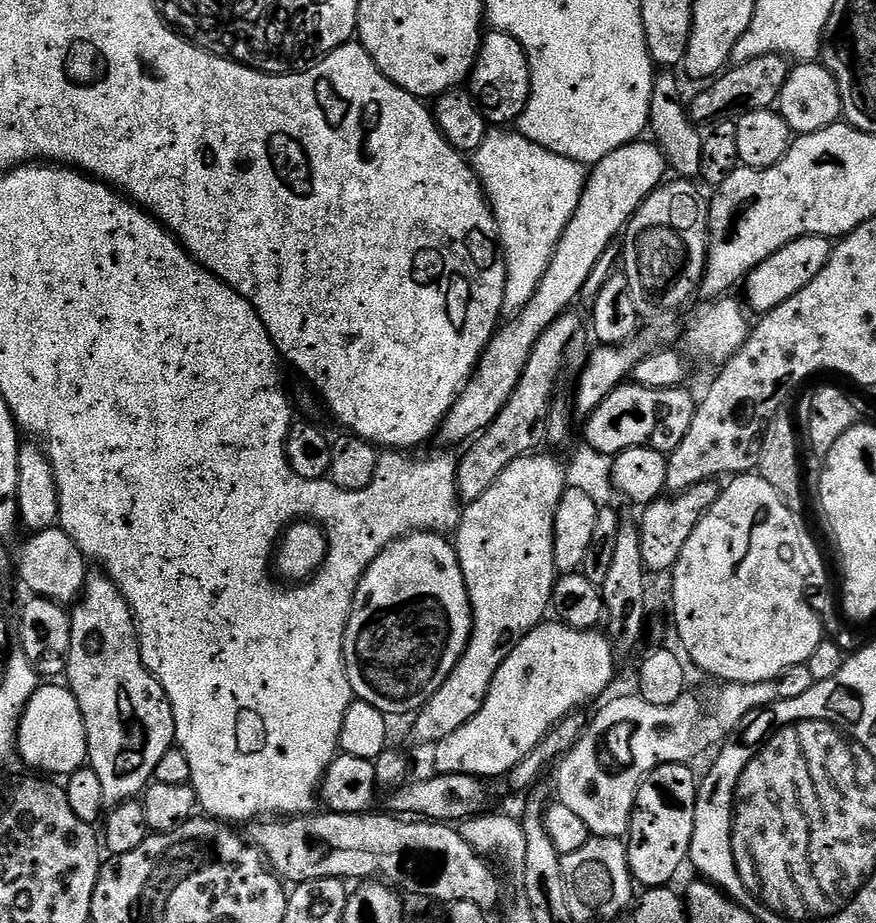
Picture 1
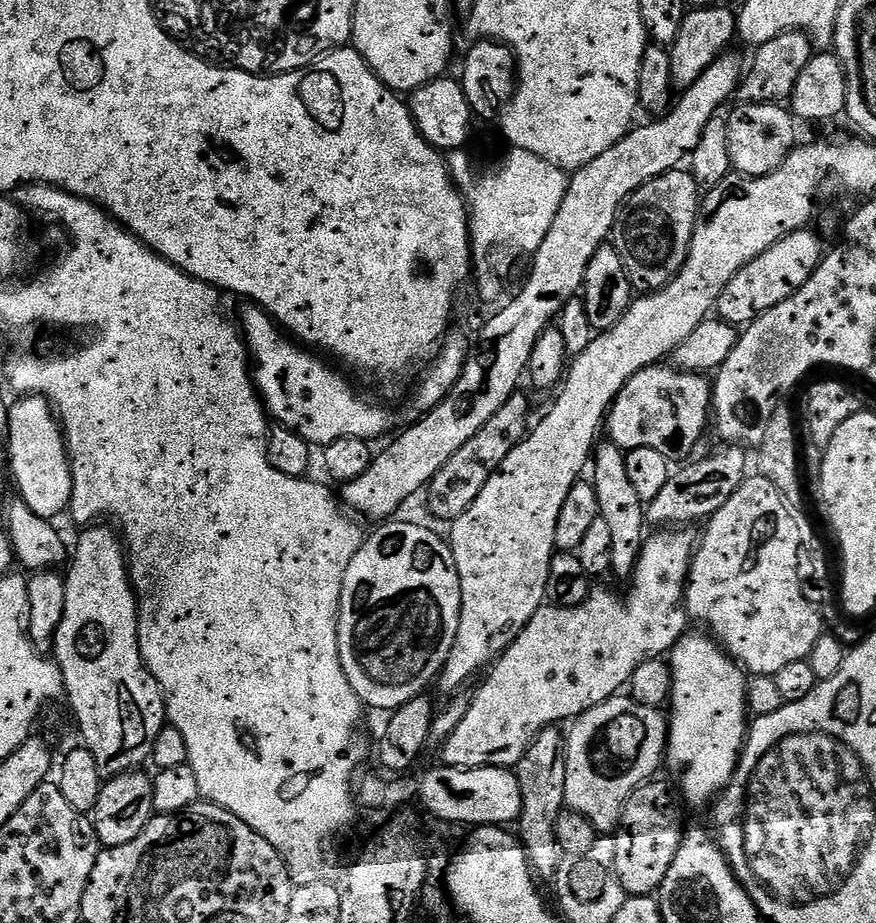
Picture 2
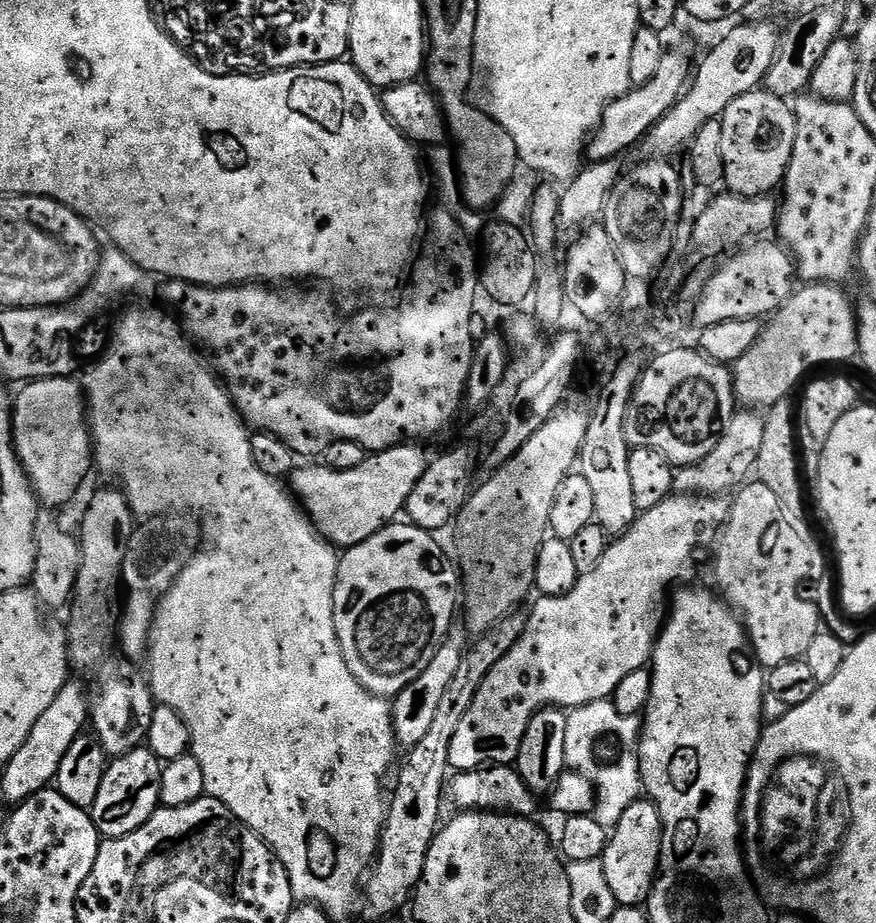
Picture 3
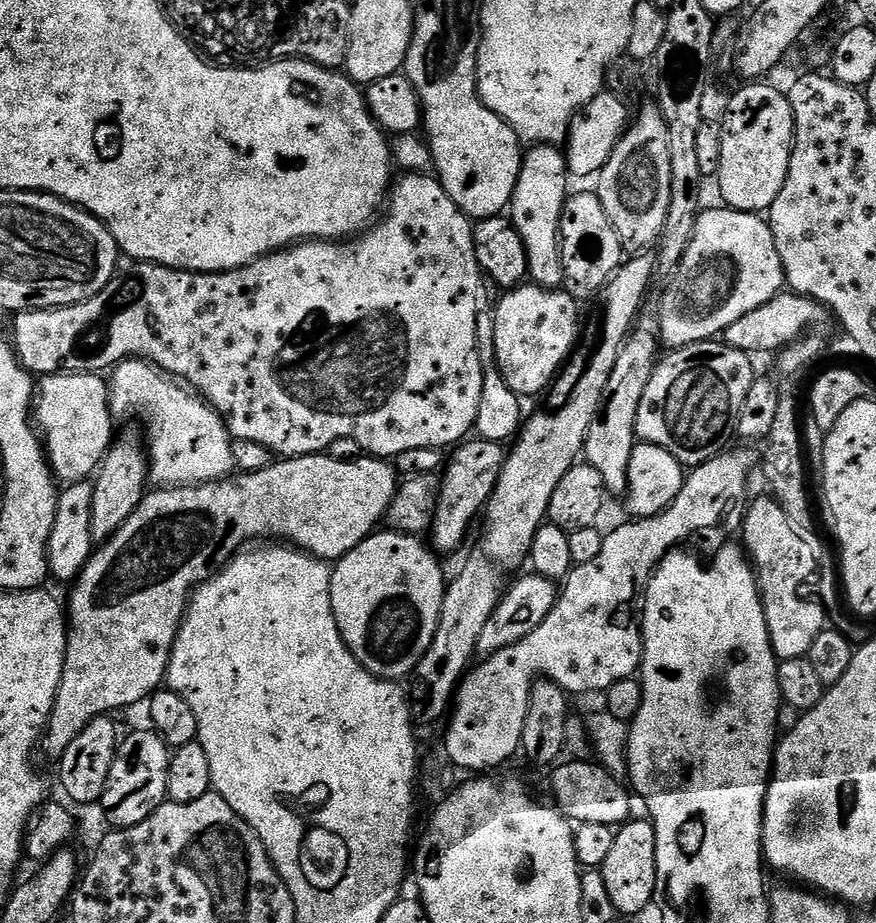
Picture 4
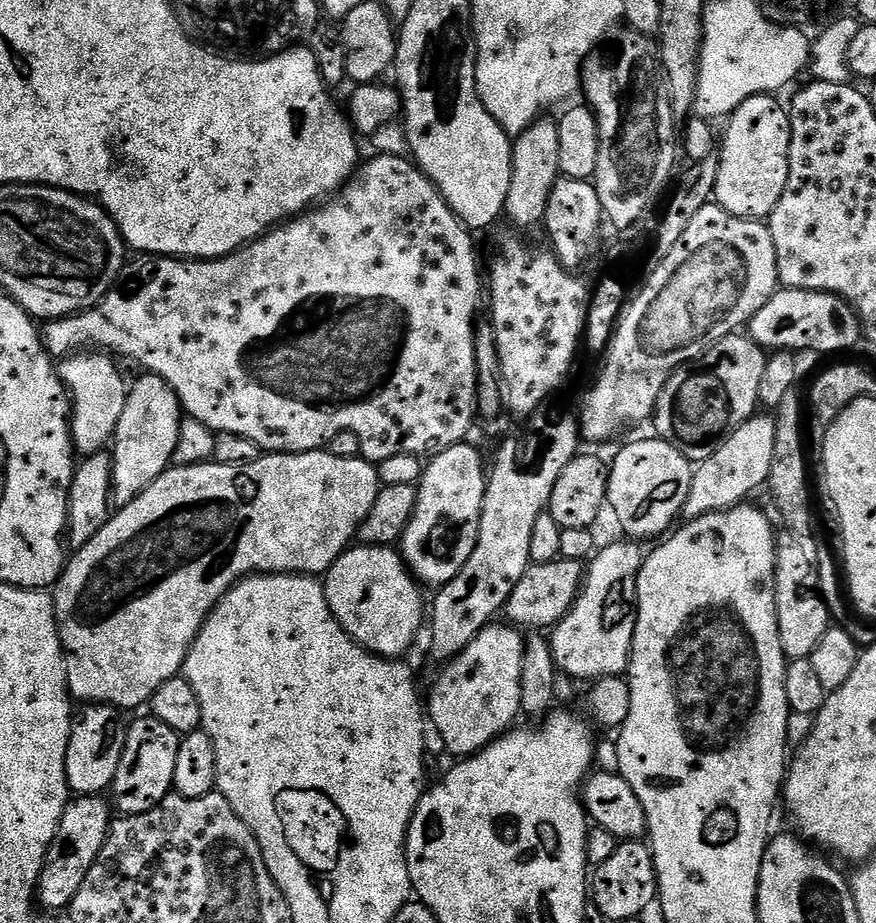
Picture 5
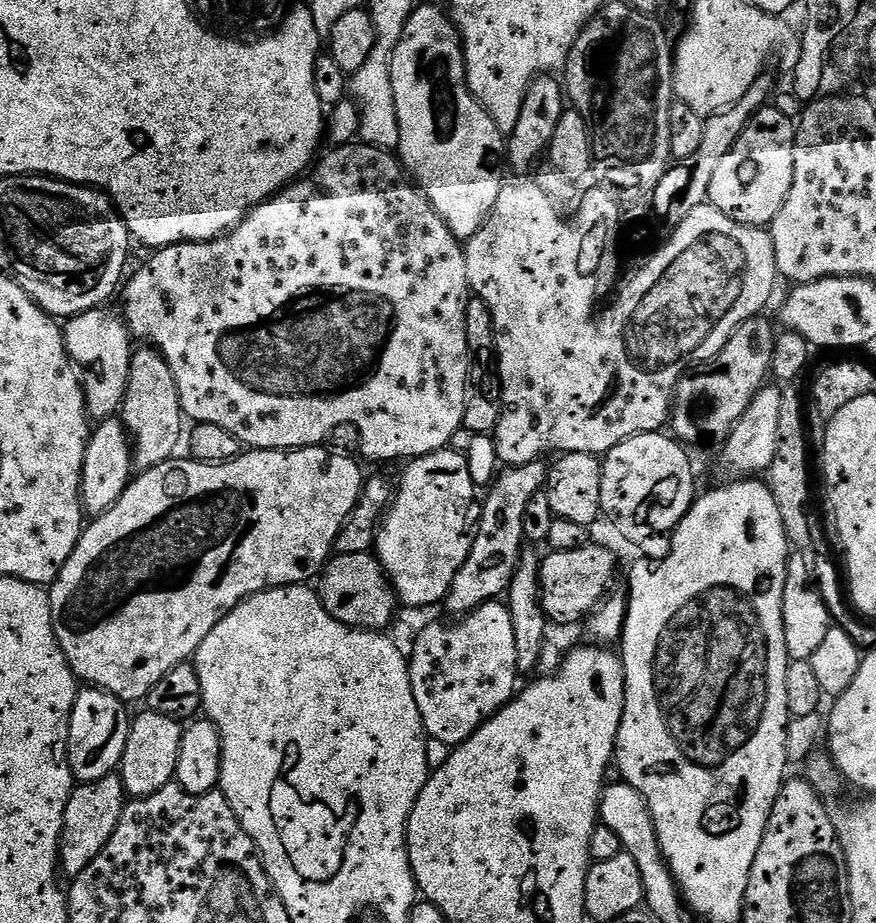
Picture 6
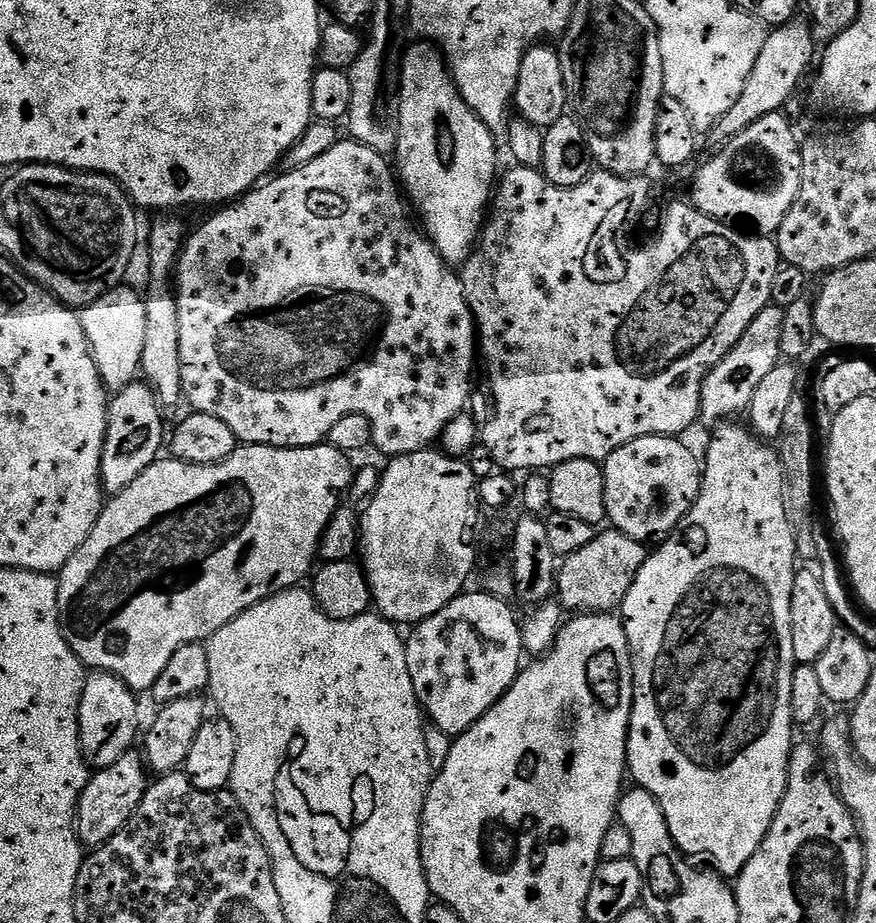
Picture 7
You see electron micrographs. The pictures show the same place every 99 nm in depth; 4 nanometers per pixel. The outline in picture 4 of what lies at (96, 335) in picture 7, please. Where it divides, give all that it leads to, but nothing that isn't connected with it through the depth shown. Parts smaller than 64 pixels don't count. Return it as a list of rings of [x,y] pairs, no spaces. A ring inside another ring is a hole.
[[[62,371],[43,377],[34,396],[34,420],[42,433],[53,477],[65,485],[87,481],[103,464],[104,456],[114,443],[114,417],[108,407],[108,384],[100,374]]]

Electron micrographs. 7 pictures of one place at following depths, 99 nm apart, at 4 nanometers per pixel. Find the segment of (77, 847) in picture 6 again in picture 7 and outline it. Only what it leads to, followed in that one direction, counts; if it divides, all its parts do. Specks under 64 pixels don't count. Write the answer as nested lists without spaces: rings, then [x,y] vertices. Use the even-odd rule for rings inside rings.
[[[130,750],[122,758],[118,758],[114,766],[99,769],[89,779],[88,785],[80,795],[80,805],[76,807],[76,834],[81,845],[95,850],[110,838],[114,838],[114,834],[118,834],[118,830],[126,826],[134,810],[138,810],[142,798],[148,793],[149,783],[149,769],[141,753],[136,750]]]

